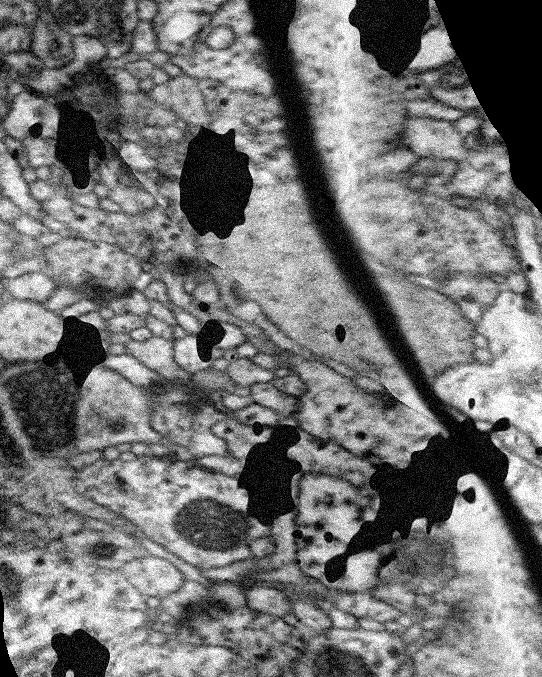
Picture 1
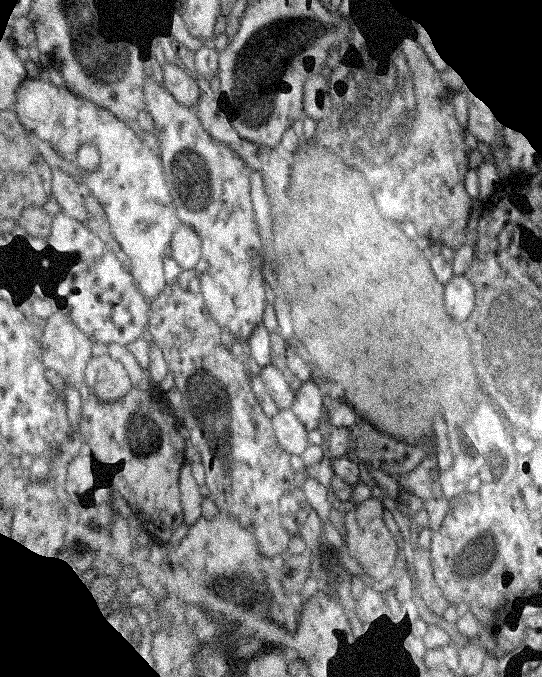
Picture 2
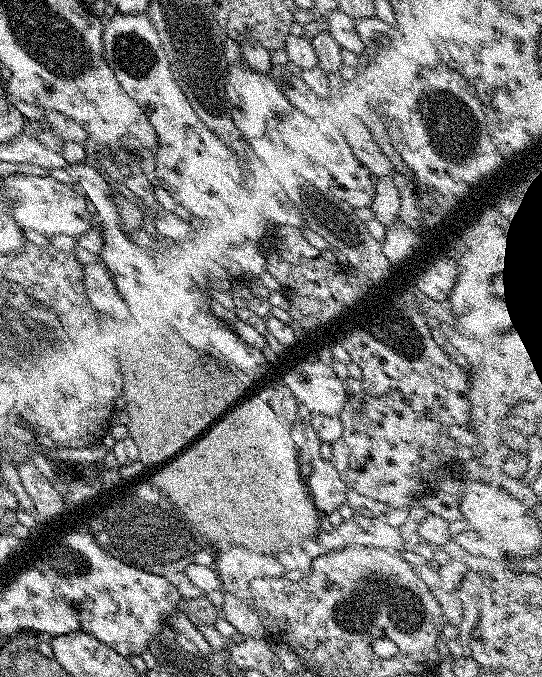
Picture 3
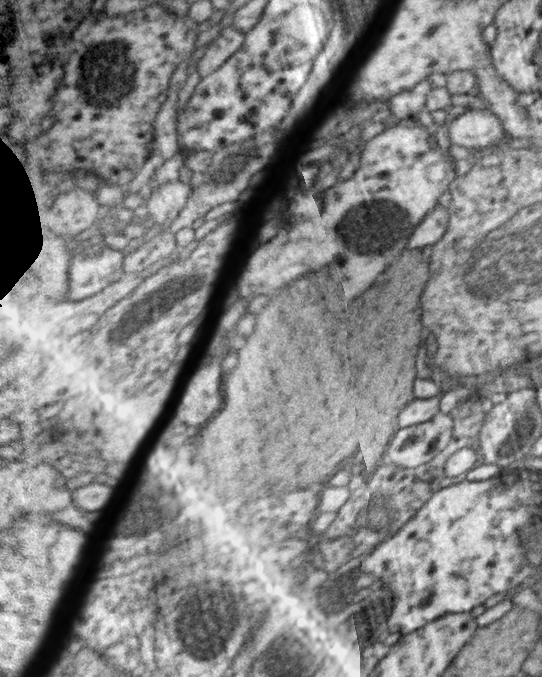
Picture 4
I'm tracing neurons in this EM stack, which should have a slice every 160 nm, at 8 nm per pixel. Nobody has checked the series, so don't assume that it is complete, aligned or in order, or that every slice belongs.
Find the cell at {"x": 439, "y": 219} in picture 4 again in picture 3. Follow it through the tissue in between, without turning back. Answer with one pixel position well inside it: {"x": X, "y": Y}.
{"x": 101, "y": 293}

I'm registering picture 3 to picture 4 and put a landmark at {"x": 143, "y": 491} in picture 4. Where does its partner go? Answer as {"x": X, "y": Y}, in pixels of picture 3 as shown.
{"x": 369, "y": 590}

